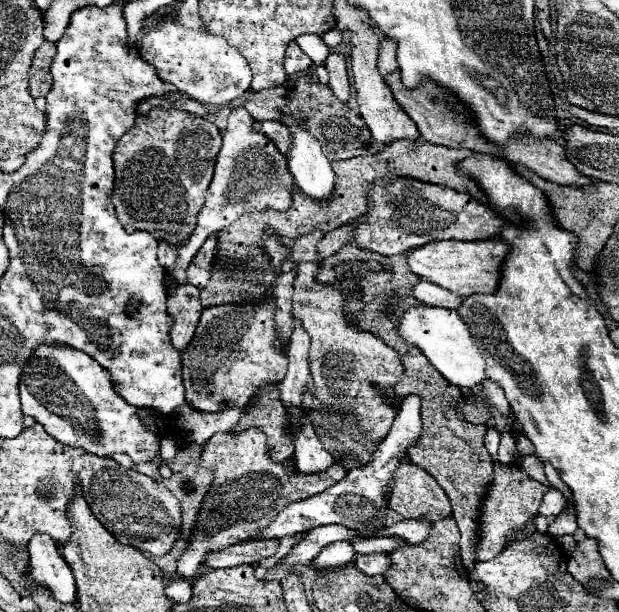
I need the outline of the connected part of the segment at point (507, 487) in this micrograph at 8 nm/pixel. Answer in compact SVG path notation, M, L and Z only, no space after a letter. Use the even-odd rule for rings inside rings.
M518 463L494 465L494 481L490 487L490 495L486 497L486 505L482 511L482 529L480 529L480 551L476 553L476 561L494 559L504 547L512 533L520 533L528 521L538 515L538 507L542 503L542 495L546 485L530 479L524 471L520 471Z

